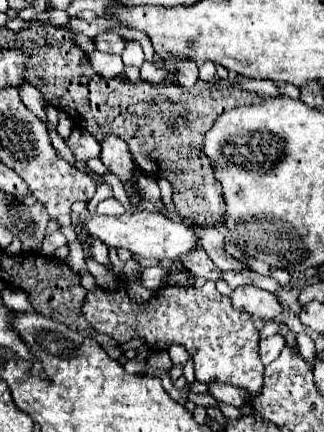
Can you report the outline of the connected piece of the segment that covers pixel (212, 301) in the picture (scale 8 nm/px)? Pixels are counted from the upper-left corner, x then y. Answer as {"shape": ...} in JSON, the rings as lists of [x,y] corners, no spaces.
{"shape":[[[120,281],[118,291],[108,293],[104,289],[88,291],[82,307],[90,325],[116,339],[128,343],[138,337],[152,349],[168,349],[172,343],[180,343],[188,349],[196,365],[196,379],[200,383],[228,383],[248,391],[252,403],[264,383],[264,365],[258,357],[258,329],[248,313],[232,307],[230,297],[216,291],[214,281],[206,281],[200,289],[166,285],[158,291],[150,291],[140,281]]]}

